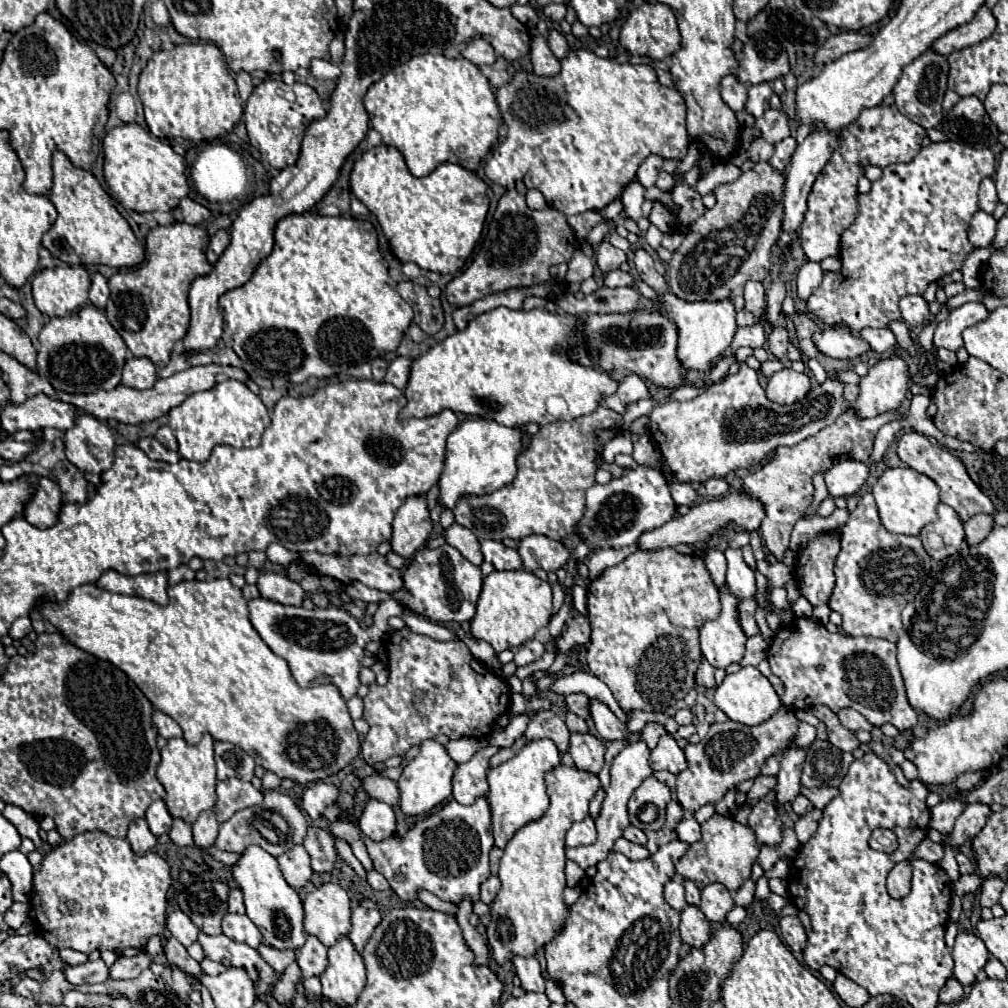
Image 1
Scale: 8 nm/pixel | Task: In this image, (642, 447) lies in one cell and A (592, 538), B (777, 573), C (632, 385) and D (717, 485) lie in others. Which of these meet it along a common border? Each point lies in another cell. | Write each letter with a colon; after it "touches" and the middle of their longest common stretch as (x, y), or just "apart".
A: touches (651, 467)
B: apart
C: apart
D: apart

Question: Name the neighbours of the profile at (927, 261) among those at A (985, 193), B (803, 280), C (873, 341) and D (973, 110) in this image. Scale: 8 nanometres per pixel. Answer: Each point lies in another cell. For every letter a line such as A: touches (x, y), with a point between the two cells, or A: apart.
A: touches (978, 190)
B: touches (816, 287)
C: touches (872, 327)
D: touches (968, 144)

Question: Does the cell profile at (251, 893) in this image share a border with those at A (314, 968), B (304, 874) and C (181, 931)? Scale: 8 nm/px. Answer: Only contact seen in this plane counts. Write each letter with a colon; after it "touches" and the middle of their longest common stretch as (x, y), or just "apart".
A: touches (303, 944)
B: touches (284, 877)
C: apart

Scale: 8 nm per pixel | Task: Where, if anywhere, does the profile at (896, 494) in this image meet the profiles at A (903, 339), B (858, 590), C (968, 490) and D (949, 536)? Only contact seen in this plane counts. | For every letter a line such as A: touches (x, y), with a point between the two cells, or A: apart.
A: apart
B: touches (882, 522)
C: touches (926, 476)
D: touches (931, 522)

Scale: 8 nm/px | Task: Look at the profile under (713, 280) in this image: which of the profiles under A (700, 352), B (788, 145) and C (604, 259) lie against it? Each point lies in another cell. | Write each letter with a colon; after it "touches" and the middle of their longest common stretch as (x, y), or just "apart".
A: touches (699, 300)
B: touches (776, 167)
C: apart

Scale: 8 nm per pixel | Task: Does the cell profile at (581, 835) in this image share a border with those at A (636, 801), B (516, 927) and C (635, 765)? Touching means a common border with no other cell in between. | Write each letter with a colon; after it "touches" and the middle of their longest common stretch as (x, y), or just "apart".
A: apart
B: touches (570, 827)
C: touches (587, 844)

